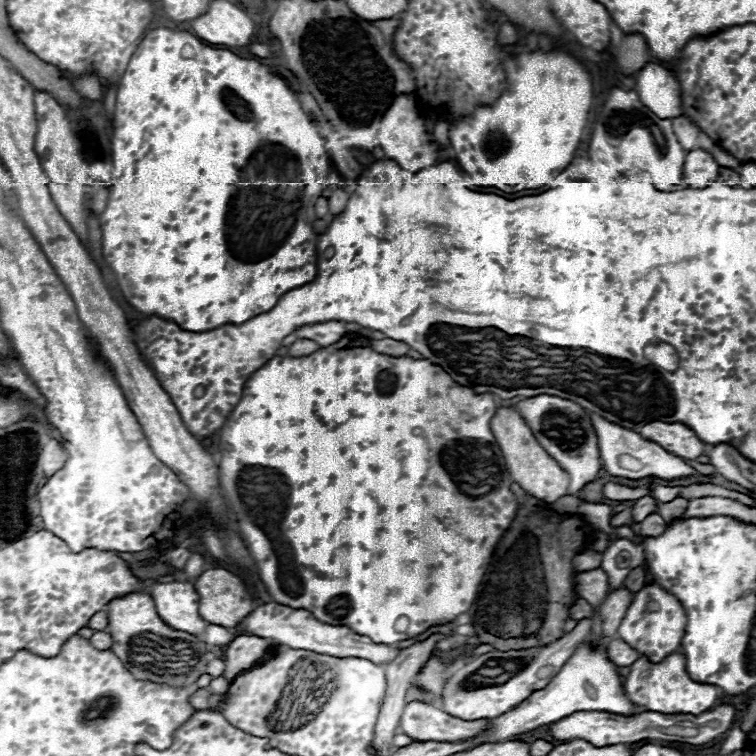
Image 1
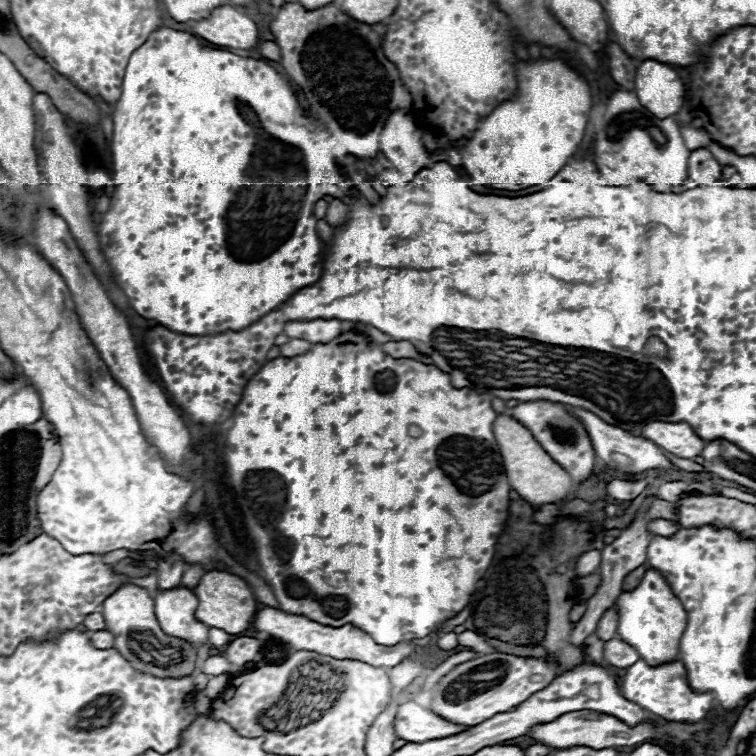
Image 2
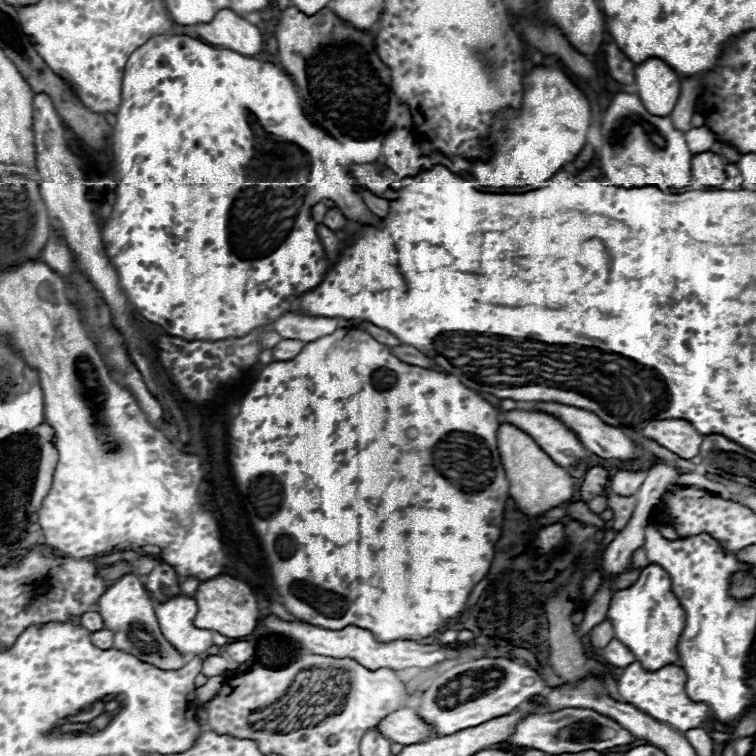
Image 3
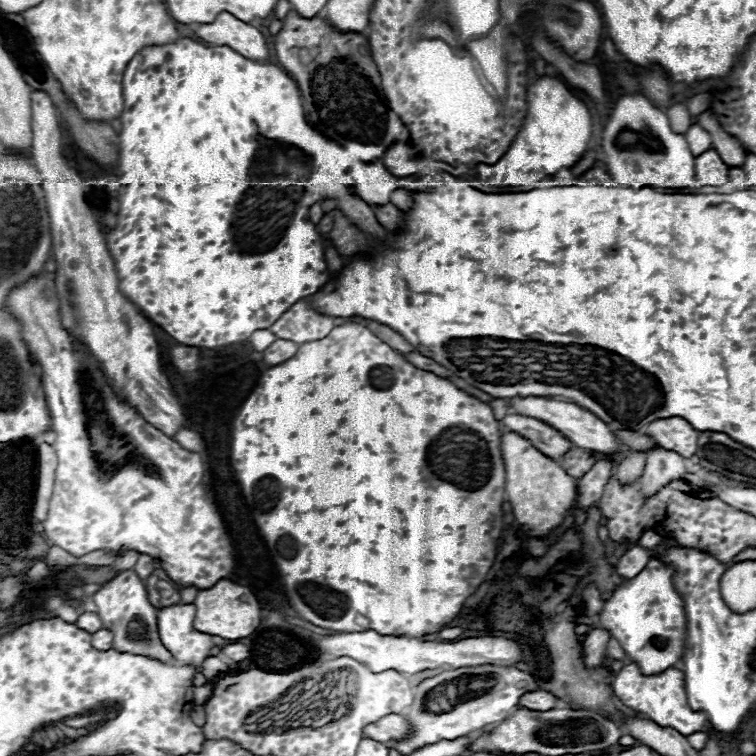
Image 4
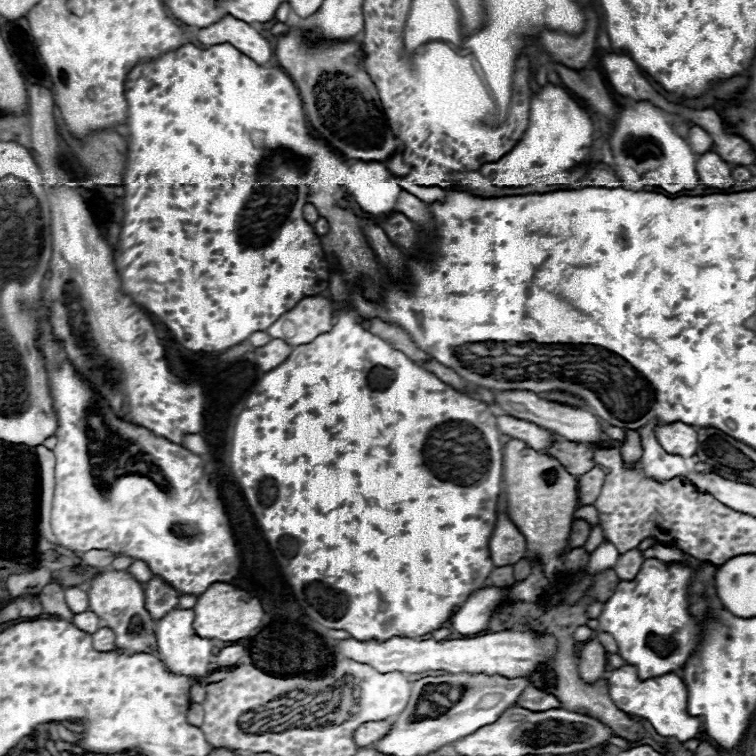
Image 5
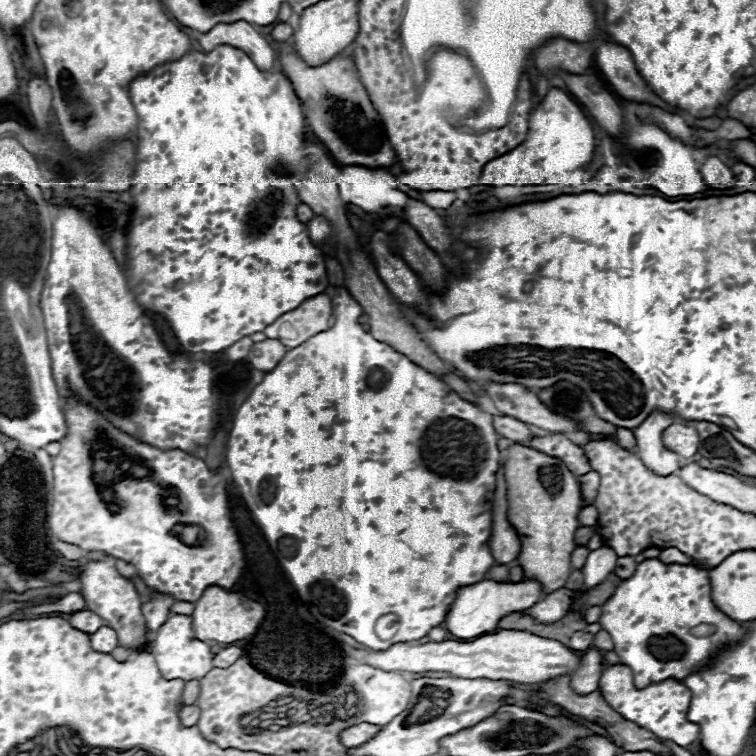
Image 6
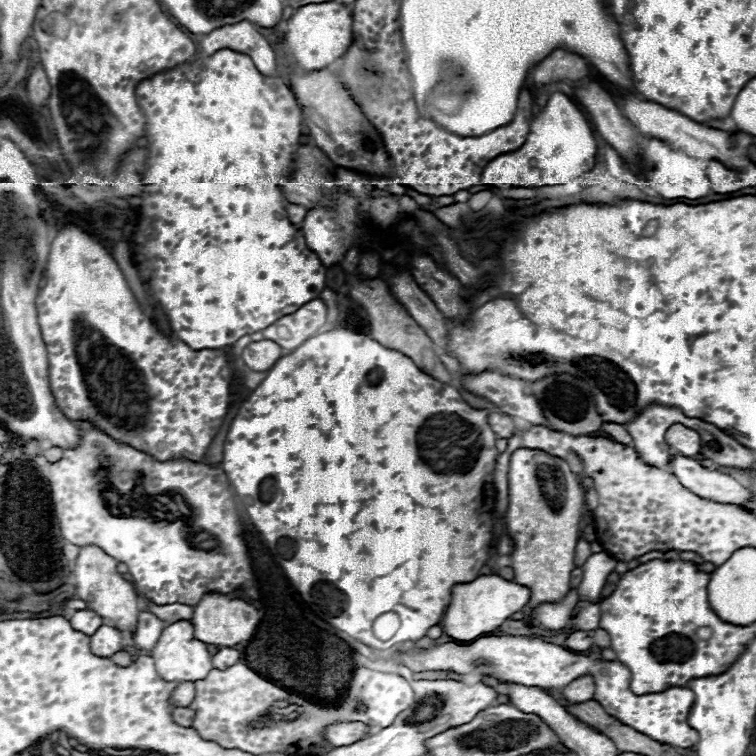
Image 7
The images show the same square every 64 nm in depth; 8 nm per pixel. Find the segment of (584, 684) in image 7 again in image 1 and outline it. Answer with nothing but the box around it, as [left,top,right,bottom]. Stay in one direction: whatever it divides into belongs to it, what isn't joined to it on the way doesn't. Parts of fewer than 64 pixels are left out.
[600,584,632,638]

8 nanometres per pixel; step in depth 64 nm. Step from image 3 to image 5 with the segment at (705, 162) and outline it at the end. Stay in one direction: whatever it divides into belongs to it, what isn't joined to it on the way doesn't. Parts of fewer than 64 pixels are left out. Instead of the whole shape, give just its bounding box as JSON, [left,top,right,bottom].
[696,152,730,190]

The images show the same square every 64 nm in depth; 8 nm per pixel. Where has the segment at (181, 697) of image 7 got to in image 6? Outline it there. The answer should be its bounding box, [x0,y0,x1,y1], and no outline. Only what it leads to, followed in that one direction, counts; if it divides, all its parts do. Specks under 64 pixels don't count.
[182,680,200,706]

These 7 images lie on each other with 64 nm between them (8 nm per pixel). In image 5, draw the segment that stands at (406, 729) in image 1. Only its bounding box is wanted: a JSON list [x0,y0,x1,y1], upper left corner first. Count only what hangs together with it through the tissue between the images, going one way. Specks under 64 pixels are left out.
[354,720,394,746]

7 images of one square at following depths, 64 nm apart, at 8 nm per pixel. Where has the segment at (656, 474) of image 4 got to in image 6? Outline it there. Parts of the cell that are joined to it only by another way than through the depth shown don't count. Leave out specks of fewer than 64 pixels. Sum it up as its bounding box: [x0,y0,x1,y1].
[632,412,680,476]

